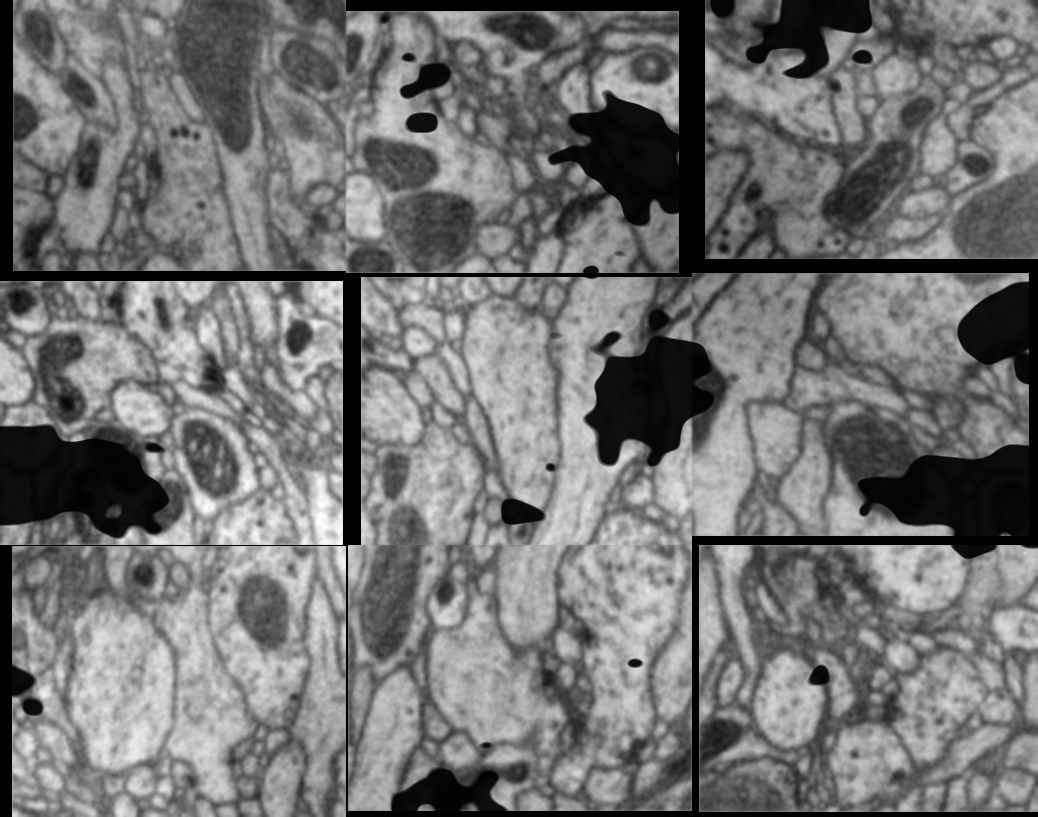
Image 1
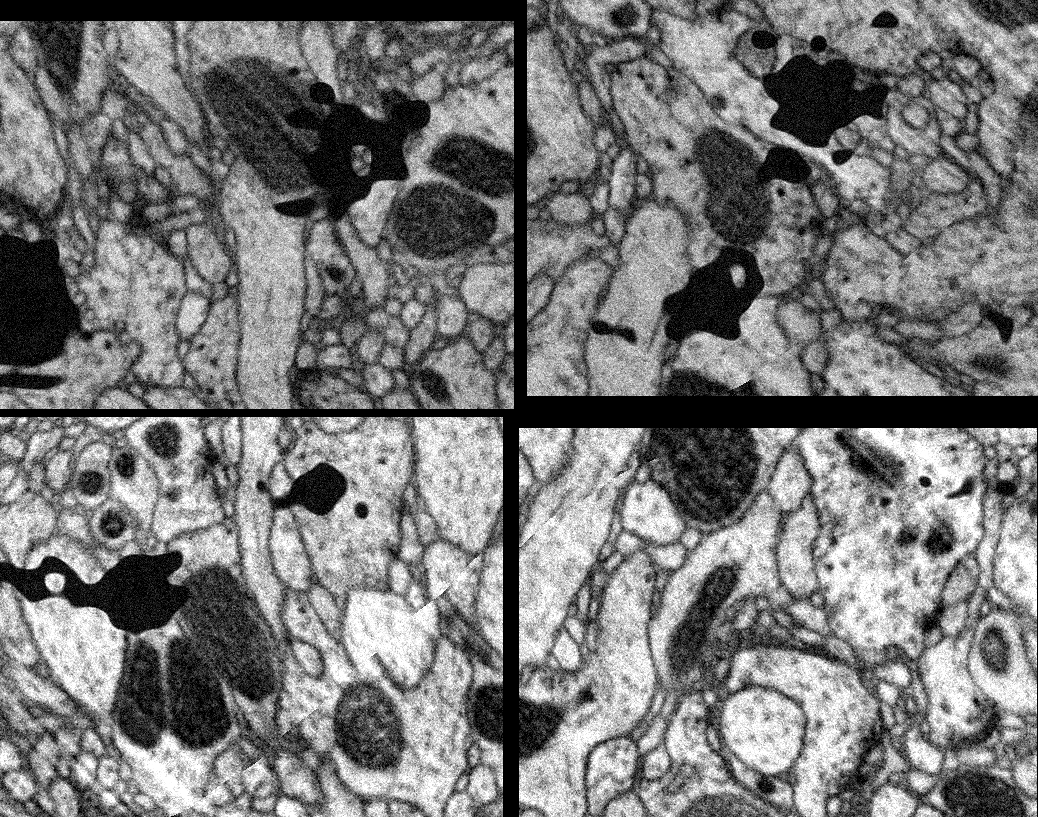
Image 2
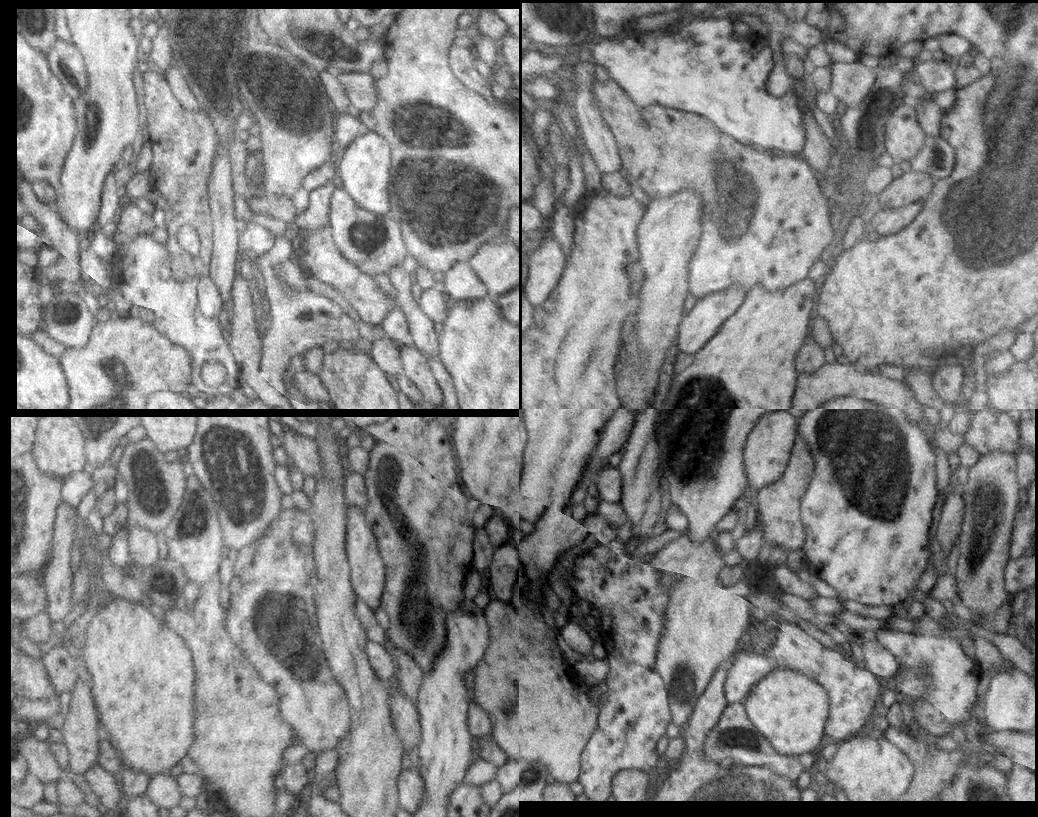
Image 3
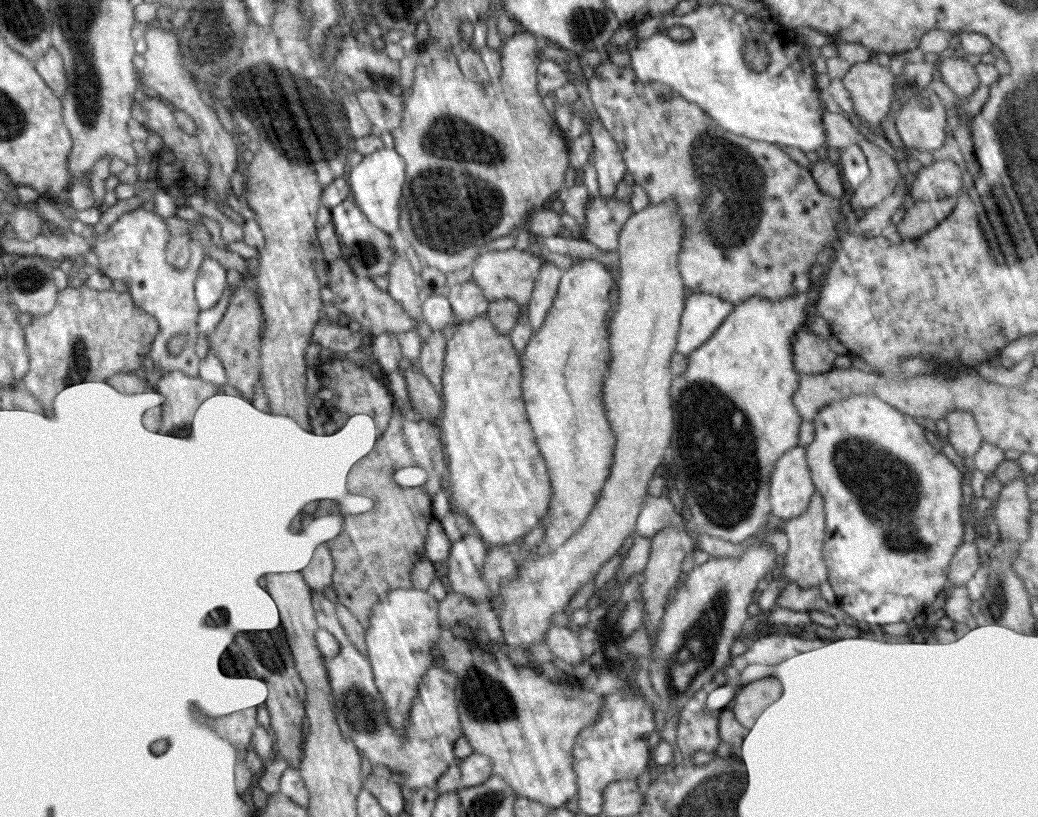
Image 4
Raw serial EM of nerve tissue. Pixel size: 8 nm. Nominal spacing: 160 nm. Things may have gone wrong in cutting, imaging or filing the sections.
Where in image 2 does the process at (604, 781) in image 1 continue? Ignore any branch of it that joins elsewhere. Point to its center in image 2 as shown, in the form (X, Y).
(627, 810)

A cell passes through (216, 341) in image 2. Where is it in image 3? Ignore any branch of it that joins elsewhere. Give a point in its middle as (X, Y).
(246, 347)

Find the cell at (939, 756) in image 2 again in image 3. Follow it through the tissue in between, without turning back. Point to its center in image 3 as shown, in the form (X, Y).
(880, 664)

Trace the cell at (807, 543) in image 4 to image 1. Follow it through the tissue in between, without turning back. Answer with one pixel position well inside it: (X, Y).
(801, 494)

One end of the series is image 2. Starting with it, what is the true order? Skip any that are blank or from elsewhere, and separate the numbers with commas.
2, 4, 3, 1

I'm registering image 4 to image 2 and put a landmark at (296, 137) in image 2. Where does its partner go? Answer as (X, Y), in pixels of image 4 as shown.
(306, 127)

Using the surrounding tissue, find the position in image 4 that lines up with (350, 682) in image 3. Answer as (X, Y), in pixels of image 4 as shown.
(309, 663)

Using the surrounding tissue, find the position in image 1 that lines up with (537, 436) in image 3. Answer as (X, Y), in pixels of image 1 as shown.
(568, 450)

